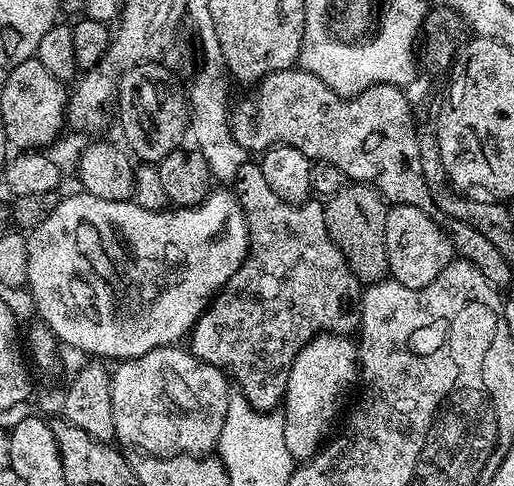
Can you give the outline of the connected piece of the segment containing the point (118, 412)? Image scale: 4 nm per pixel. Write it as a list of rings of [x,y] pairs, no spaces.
[[[180,344],[164,345],[155,351],[147,351],[147,355],[137,357],[134,361],[123,361],[116,366],[115,372],[112,374],[113,391],[111,395],[111,411],[113,412],[113,431],[116,440],[122,446],[134,445],[135,448],[141,449],[142,454],[156,455],[158,457],[175,457],[178,455],[209,455],[216,450],[217,440],[223,431],[223,419],[227,419],[227,403],[231,396],[231,381],[224,369],[217,368],[216,365],[201,361],[188,348],[182,347]]]

